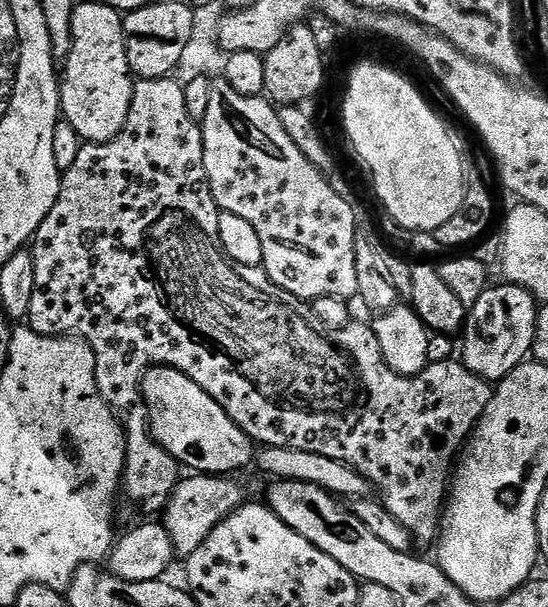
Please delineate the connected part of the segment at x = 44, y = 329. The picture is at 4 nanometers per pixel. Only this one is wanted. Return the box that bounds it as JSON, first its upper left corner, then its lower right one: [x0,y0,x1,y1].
[27,77,494,546]

